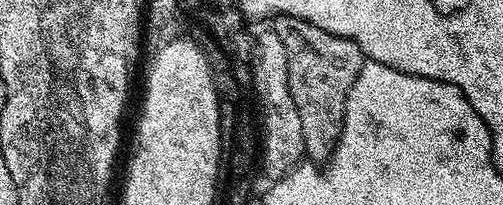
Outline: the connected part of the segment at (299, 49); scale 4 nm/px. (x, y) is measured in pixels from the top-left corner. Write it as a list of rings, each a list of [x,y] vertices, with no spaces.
[[[277,16],[271,22],[270,29],[278,35],[278,39],[282,39],[282,47],[286,47],[290,95],[294,98],[294,107],[298,107],[298,120],[302,123],[304,157],[312,163],[327,162],[332,155],[333,147],[342,135],[346,99],[354,79],[358,79],[358,71],[362,71],[364,66],[366,60],[364,51],[358,47],[358,43],[342,35],[330,35],[330,31],[322,31],[322,27],[314,27],[314,23],[306,23],[306,19]]]

